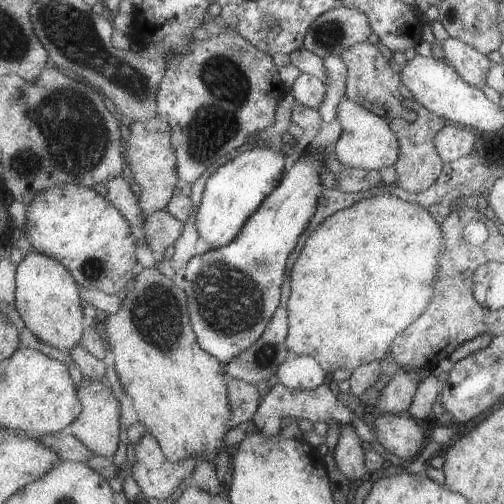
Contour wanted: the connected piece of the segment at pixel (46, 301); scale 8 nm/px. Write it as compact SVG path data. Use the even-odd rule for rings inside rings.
M33 251L18 264L15 307L37 339L61 351L69 352L82 340L85 302L81 290L71 271L48 254Z

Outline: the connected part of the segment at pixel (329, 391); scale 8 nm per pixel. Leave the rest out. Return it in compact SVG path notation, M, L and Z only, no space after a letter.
M279 382L270 388L270 391L265 395L257 414L254 416L254 424L267 435L273 438L279 436L279 432L285 424L295 418L303 418L314 422L327 422L333 420L339 422L340 425L351 424L352 412L339 402L337 392L330 382L325 382L316 389L290 389L283 383Z

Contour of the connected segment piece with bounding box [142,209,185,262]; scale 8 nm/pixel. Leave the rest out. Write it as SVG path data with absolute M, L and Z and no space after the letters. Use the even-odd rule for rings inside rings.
M166 209L154 212L146 220L142 229L156 262L163 261L165 250L179 240L184 228L185 223Z

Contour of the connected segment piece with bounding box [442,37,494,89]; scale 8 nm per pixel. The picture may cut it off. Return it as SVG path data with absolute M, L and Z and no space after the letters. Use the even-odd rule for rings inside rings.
M453 37L448 38L442 44L445 59L469 84L480 89L487 85L487 75L494 63L487 58L485 53Z

